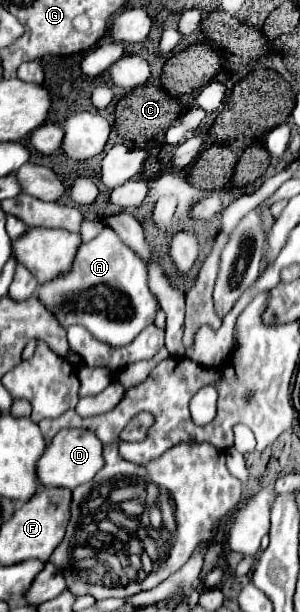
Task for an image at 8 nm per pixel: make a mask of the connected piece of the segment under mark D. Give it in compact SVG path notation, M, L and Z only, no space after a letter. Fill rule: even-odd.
M61 430L47 446L45 454L41 456L39 464L37 464L37 474L39 474L39 482L45 488L69 488L75 490L77 486L89 482L101 468L103 468L103 444L99 442L99 438L95 438L95 434L91 434L91 430Z

